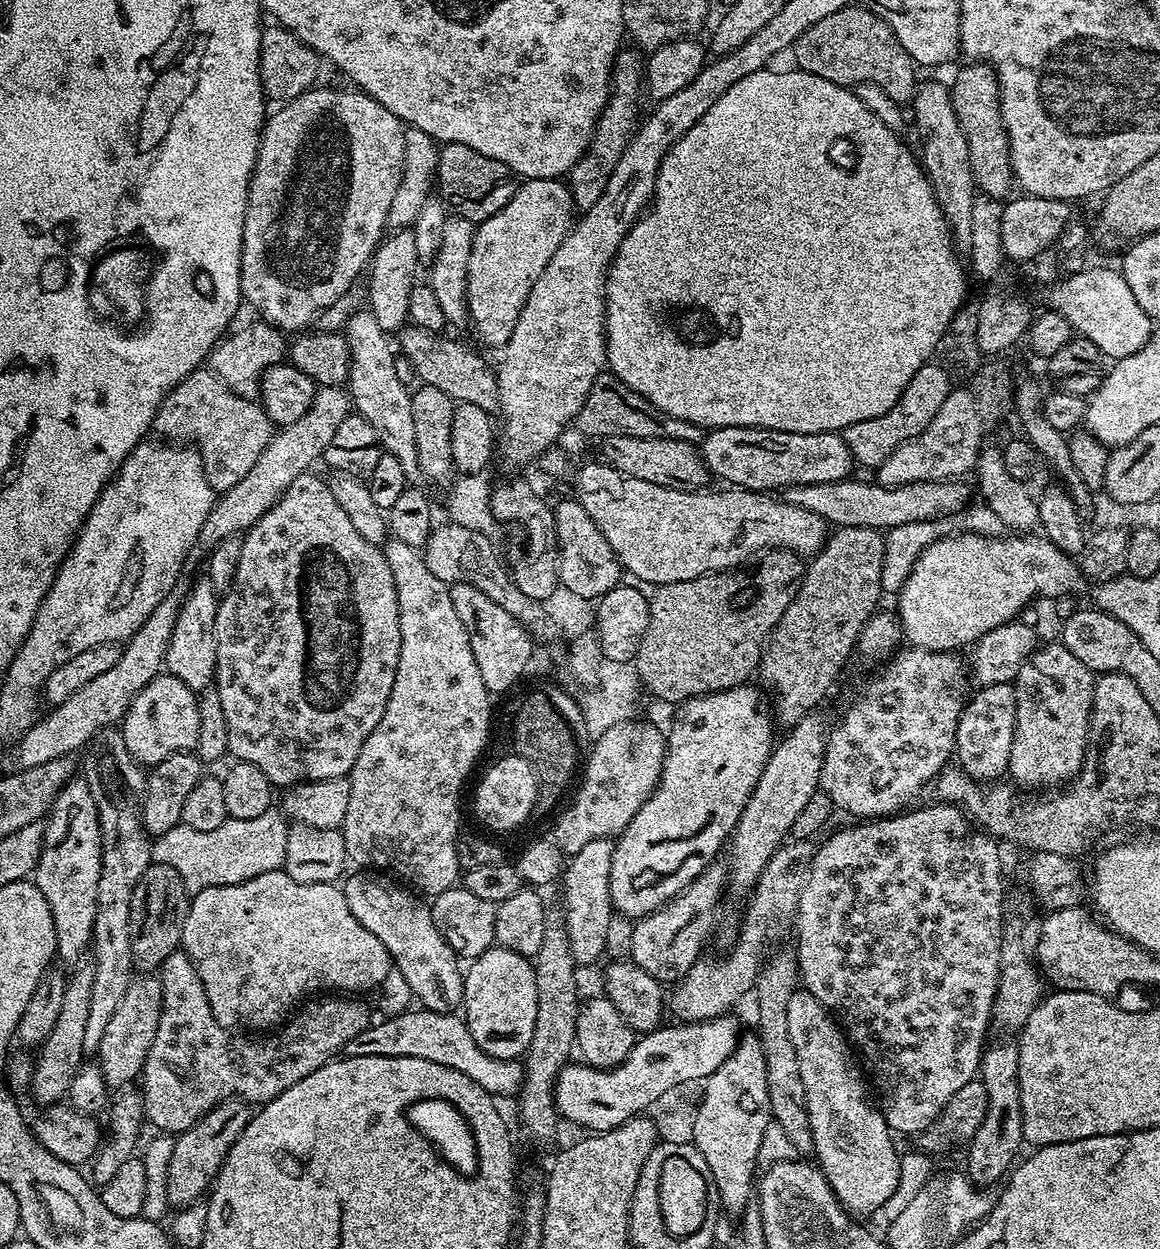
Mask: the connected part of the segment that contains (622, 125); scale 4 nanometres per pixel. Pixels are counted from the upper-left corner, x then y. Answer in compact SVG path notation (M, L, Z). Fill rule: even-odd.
M625 47L617 52L612 87L608 93L608 101L596 123L596 132L587 150L578 158L571 172L566 177L568 189L572 192L572 202L577 209L586 210L602 198L602 190L606 190L606 182L610 182L610 174L614 174L614 166L618 166L618 158L622 158L622 150L626 150L628 141L636 135L640 108L636 103L642 96L642 77L646 72L646 60L635 47Z

